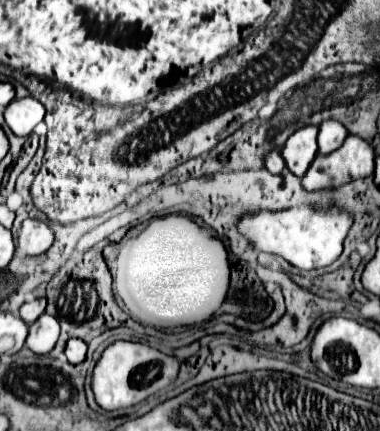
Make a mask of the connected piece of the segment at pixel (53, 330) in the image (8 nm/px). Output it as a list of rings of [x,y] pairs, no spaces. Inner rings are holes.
[[[43,314],[37,322],[29,326],[25,346],[35,354],[49,354],[57,338],[59,338],[59,322],[53,316]]]

